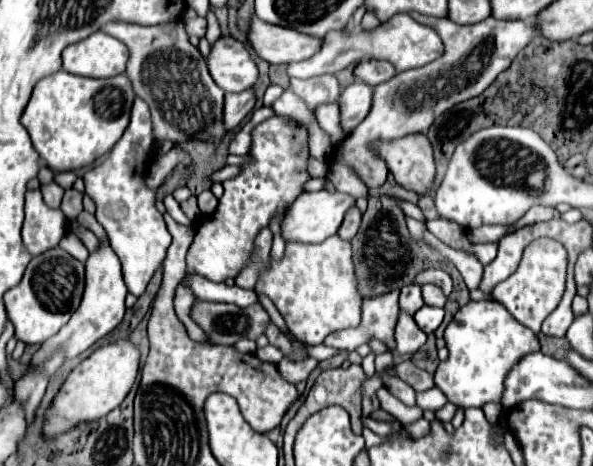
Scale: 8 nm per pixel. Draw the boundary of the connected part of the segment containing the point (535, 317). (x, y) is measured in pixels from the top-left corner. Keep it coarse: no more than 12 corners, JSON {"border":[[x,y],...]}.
{"border":[[533,240],[521,270],[493,296],[523,326],[539,332],[545,308],[545,242]]}

